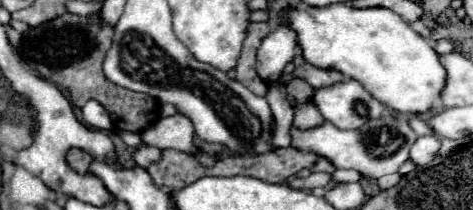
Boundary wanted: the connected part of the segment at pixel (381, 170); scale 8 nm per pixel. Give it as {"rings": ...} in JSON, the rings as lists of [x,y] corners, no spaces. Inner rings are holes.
{"rings":[[[389,109],[383,111],[379,119],[371,119],[359,129],[337,129],[333,123],[325,121],[313,129],[297,129],[291,127],[291,145],[299,151],[313,151],[329,159],[335,167],[355,169],[367,179],[379,179],[389,173],[397,173],[397,169],[409,159],[409,147],[415,143],[417,133],[409,127],[407,121],[395,117]]]}

